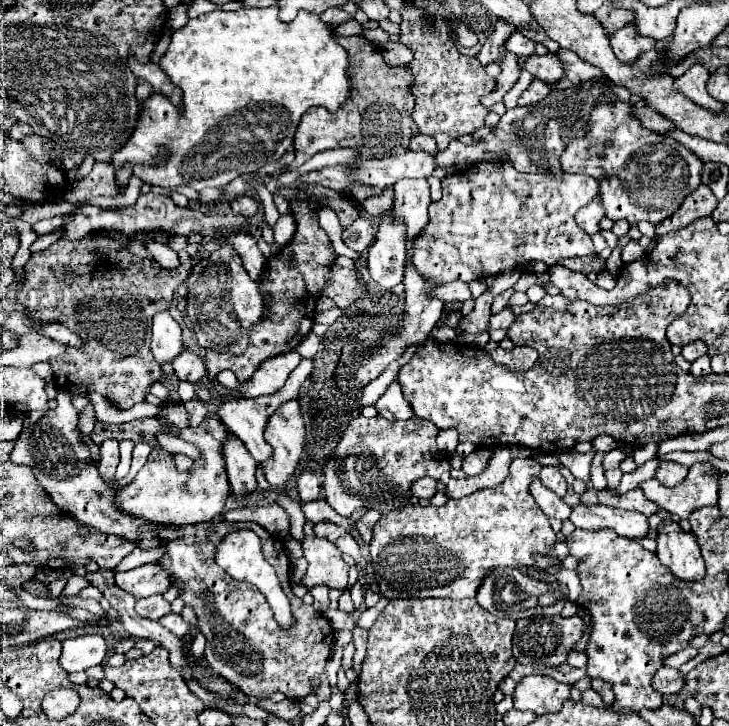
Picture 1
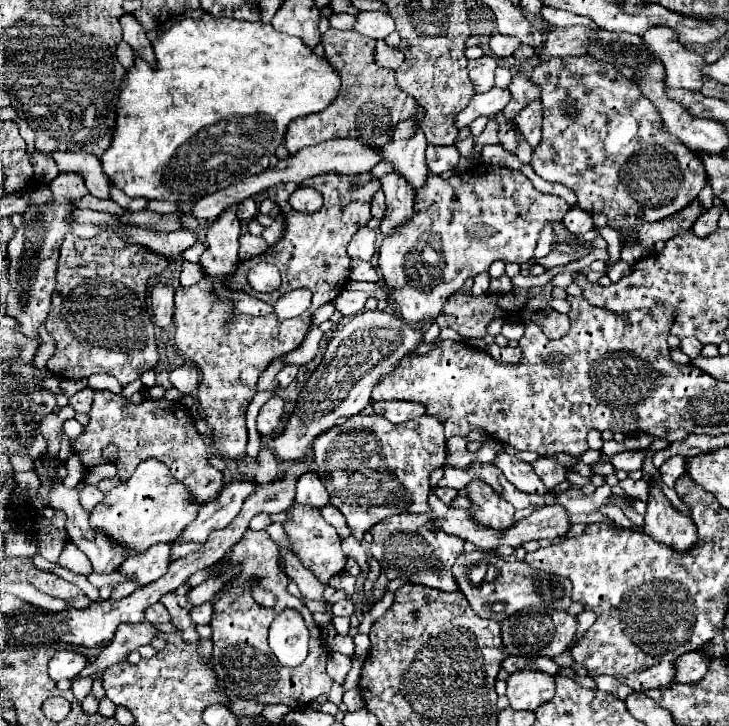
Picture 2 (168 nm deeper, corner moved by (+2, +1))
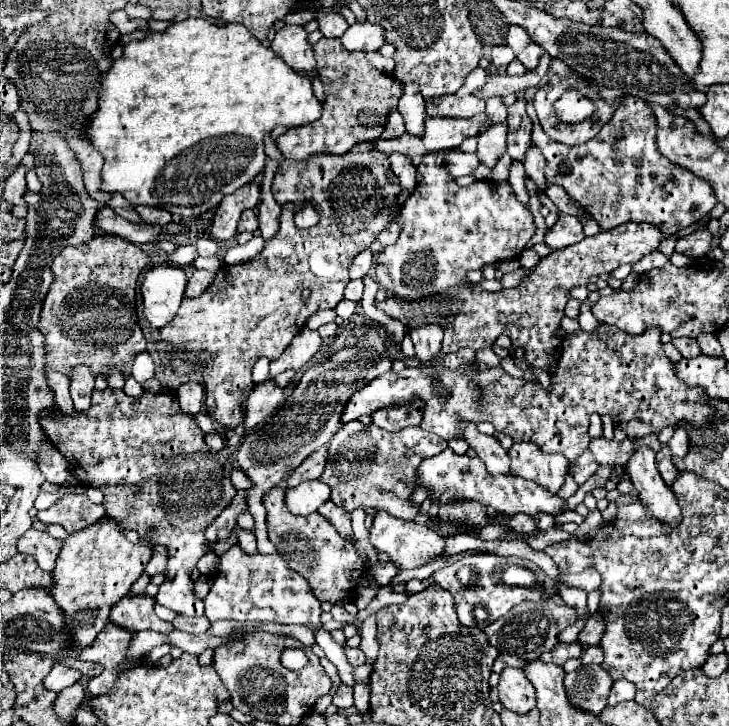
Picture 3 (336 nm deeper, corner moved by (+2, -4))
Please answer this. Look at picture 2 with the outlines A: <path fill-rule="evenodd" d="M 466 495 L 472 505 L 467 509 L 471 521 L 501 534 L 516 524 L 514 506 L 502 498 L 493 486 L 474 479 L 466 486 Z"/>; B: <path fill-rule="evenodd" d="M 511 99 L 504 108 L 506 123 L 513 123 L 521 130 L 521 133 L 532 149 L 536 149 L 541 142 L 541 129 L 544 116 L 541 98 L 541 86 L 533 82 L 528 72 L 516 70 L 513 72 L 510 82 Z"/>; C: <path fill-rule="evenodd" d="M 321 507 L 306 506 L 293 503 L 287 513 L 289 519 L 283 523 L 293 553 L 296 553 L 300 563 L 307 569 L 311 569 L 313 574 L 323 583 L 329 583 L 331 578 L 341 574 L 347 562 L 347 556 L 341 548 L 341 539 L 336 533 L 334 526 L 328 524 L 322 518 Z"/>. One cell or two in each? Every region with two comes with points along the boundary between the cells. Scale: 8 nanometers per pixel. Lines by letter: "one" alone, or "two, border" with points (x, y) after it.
A: one
B: two, border (539, 98), (536, 97), (524, 105), (514, 116), (514, 122)
C: one

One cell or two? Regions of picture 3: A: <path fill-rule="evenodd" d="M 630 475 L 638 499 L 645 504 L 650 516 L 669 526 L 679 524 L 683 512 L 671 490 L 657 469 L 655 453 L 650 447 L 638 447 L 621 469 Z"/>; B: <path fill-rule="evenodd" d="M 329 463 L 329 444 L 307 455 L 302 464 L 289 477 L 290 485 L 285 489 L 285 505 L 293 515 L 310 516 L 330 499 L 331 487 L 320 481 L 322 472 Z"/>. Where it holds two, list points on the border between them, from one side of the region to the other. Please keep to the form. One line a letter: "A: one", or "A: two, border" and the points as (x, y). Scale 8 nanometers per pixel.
A: one
B: two, border (318, 480), (303, 480), (297, 485), (290, 485)

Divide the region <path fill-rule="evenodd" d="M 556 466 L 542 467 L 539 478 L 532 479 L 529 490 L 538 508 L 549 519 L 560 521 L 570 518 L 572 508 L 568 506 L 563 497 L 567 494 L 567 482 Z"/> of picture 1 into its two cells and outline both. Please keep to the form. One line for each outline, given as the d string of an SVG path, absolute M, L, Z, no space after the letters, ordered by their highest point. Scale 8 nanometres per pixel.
M556 466L542 467L539 473L539 479L551 491L554 491L558 497L563 498L567 493L567 482L562 477L559 468Z
M539 478L532 479L529 490L538 508L546 514L546 517L558 519L562 522L570 518L572 508L561 497L558 497L554 491L546 488Z

